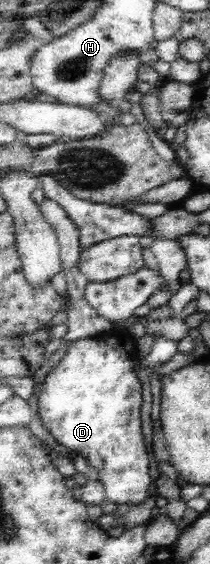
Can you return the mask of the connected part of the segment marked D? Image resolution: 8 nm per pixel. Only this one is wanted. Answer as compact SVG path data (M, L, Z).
M123 328L121 331L110 329L74 342L46 376L38 393L36 409L42 425L60 445L74 454L80 454L90 465L98 467L106 500L116 505L134 506L144 503L153 482L140 423L142 383L132 371L132 363L136 361L136 341L137 334L129 328Z

